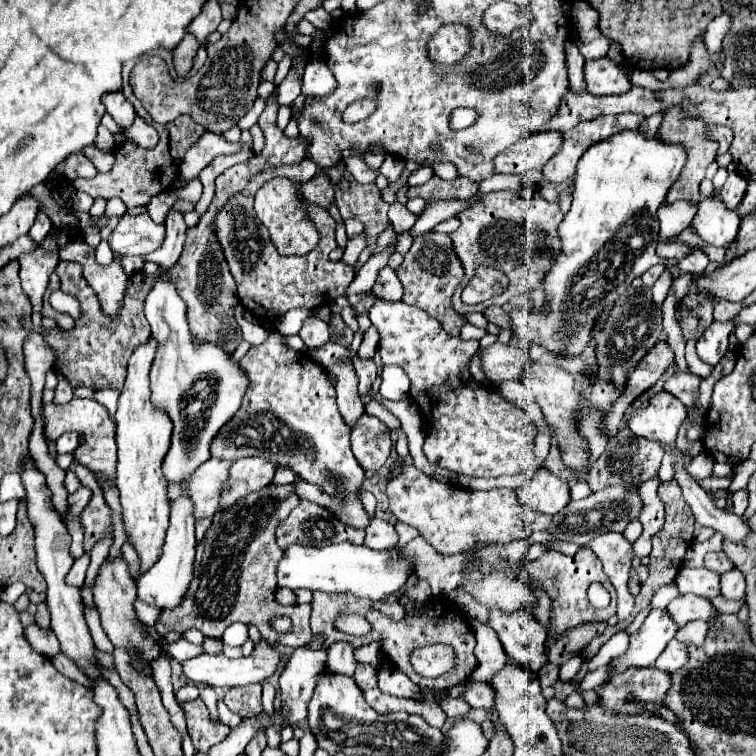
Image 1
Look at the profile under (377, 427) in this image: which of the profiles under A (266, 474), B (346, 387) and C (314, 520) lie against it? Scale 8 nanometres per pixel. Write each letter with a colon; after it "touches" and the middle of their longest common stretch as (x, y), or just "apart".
A: apart
B: touches (356, 421)
C: apart

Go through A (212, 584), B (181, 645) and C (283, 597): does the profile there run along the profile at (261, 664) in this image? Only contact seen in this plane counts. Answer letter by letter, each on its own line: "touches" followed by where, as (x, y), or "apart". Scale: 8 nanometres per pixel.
A: touches (268, 642)
B: touches (192, 657)
C: apart

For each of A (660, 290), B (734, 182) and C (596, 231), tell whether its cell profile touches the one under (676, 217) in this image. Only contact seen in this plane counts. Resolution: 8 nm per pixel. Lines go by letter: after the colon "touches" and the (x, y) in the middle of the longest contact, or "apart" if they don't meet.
A: apart
B: apart
C: touches (659, 222)

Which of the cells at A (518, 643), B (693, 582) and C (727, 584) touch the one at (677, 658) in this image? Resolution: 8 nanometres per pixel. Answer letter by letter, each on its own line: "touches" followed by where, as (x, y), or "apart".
A: apart
B: apart
C: apart

